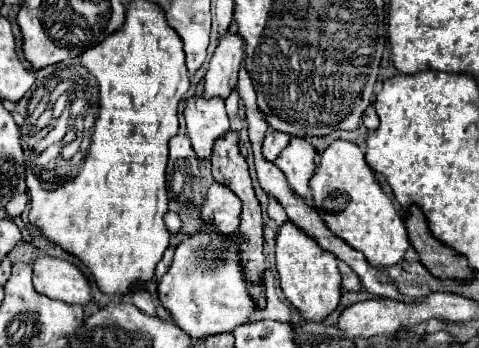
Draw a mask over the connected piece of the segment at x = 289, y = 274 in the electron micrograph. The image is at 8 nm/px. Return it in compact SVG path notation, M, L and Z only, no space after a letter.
M285 222L277 230L275 258L285 298L297 308L303 320L323 322L341 300L341 272L337 268L337 258L331 256L331 252L319 248L315 240L299 232L299 228L295 228L295 224L289 222Z

